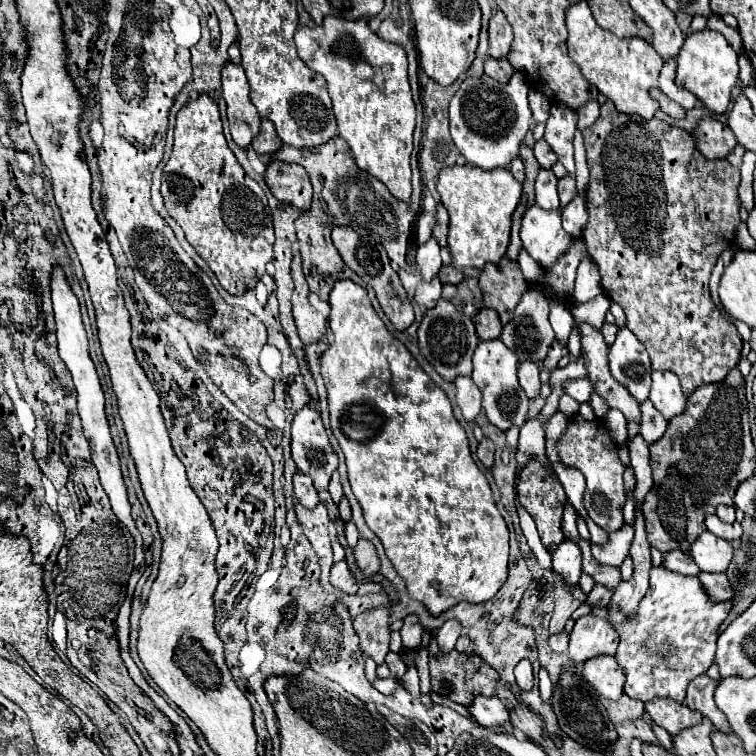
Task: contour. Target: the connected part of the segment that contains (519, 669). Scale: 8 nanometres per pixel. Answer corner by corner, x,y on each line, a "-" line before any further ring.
521,660
514,669
516,683
523,690
530,690
534,685
533,667
529,660

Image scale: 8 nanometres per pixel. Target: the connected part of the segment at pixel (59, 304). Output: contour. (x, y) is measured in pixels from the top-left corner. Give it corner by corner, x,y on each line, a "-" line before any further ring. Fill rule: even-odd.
54,265
52,267
52,277
50,277
50,289
52,289
52,303
54,303
54,317
56,317
56,337
58,337
58,351
62,361
66,363
72,379
74,379
74,387
78,395
84,395
84,399
92,399
92,395
104,395
102,387
100,387
100,379
96,375
96,367
88,355
88,339
86,339
86,331
82,325
82,317
80,317
80,303
78,297
74,295
66,273
62,269
62,265

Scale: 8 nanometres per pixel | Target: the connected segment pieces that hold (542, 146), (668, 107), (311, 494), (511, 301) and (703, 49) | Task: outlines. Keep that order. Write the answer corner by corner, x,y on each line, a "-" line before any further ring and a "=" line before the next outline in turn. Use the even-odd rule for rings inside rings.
544,139
536,141
536,145
534,145
534,155
536,155
540,167
544,167
544,169
550,169
550,167
556,163
556,155
554,155
554,151
548,147
548,143
546,143
=
659,88
651,89
650,95
660,103
660,109
662,109
664,113
668,113
670,117
678,117
678,119
686,117
686,109
680,107
676,101
670,101
=
304,473
294,475
294,497
298,499
300,505
304,505
308,509
312,509
312,507
316,507
320,503
318,493
316,493
316,489
312,485
312,479
308,475
304,475
=
502,257
500,263
488,263
480,271
480,289
484,293
484,305
498,311
502,325
512,319
512,311
516,303
520,303
520,295
530,287
530,283
522,277
518,261
=
698,31
690,33
676,55
676,85
692,91
698,101
704,103
706,109
712,113
726,113
730,99
732,99
732,89
738,85
738,55
736,51
728,45
722,33
718,31

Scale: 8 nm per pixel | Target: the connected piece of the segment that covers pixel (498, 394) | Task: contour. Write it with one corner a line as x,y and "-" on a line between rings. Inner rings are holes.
492,339
492,341
478,343
472,361
474,361
472,379
482,391
482,407
486,411
490,423
494,423
502,431
506,431
512,425
518,425
518,427
524,425
526,413
528,413
528,397
524,395
522,387
518,385
516,355
508,347
504,347
504,343
500,339

